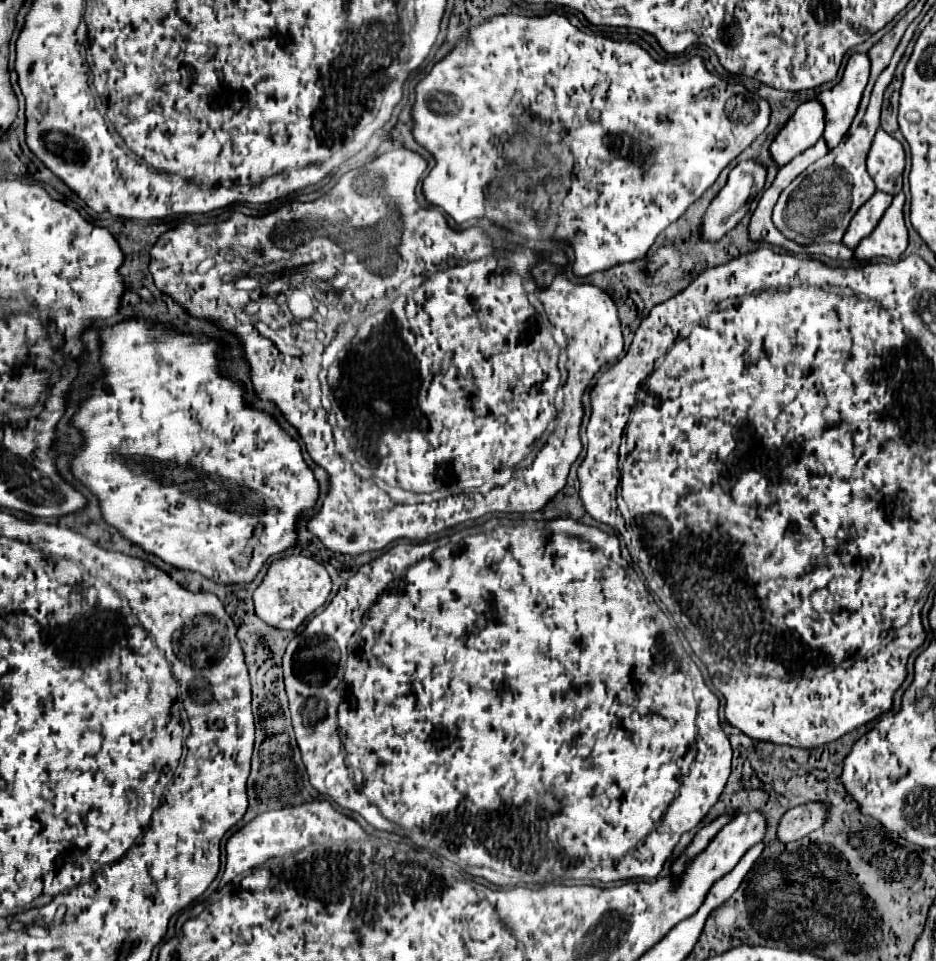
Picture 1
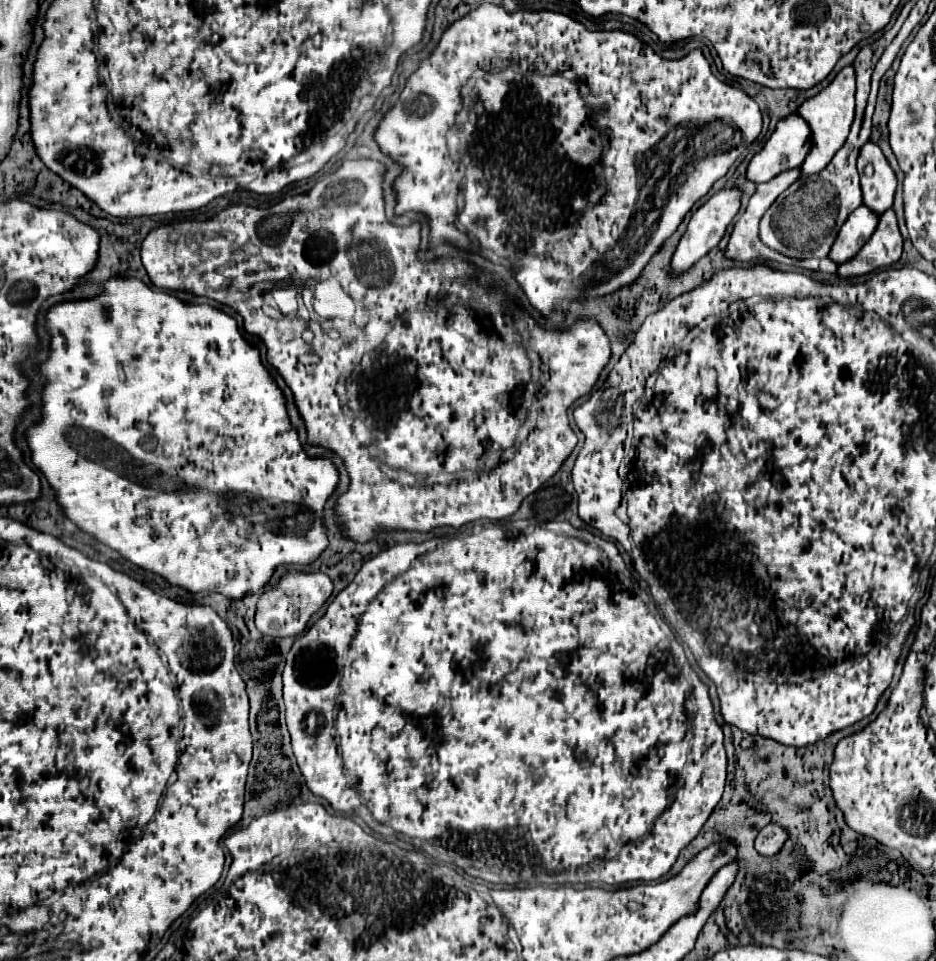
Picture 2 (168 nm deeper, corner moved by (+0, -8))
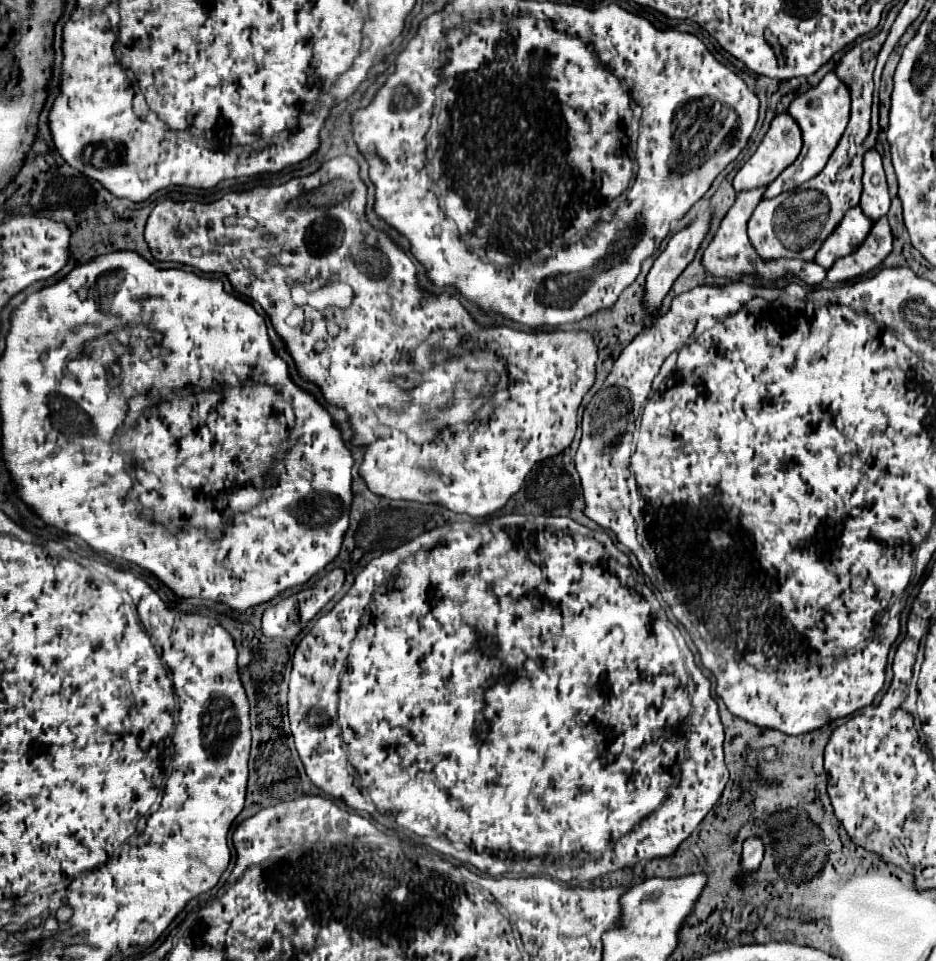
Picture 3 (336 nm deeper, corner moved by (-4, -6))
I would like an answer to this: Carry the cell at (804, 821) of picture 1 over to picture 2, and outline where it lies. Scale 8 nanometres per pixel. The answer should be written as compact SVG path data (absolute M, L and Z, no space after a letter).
M767 825L755 839L755 849L761 855L777 855L781 851L781 845L785 845L785 841L789 839L789 835L785 833L785 829L781 829L781 825Z

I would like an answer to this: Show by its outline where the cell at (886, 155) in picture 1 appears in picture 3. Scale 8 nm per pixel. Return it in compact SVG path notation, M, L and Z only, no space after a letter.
M875 149L867 151L863 167L865 167L863 193L861 193L859 207L863 209L863 213L871 221L877 221L879 217L887 215L889 205L891 205L887 181L885 181L885 171L883 171L883 165L881 165L881 155Z

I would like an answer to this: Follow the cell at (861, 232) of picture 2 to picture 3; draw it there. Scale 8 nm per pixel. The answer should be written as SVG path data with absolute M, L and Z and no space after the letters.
M861 207L849 209L841 219L841 223L835 227L833 235L825 239L825 243L821 245L821 251L817 251L817 259L813 261L817 261L823 269L829 269L839 257L853 253L865 241L871 227L873 227L873 221L863 215Z

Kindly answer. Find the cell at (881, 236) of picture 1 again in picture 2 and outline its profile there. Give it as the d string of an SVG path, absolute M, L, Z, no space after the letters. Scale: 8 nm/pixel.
M889 209L879 217L879 225L869 243L861 247L861 251L853 259L841 263L837 273L843 279L867 275L875 269L897 263L901 259L901 253L903 253L903 237L899 233L895 211Z

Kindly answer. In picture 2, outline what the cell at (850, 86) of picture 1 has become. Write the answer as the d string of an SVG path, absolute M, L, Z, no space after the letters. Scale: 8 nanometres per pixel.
M847 65L843 71L837 73L837 77L815 97L807 99L797 113L809 123L811 127L811 135L813 135L813 147L805 159L805 163L801 165L803 175L811 175L811 173L819 173L831 159L833 153L837 153L843 143L847 141L849 135L849 127L853 123L853 111L855 111L855 69L851 65Z

